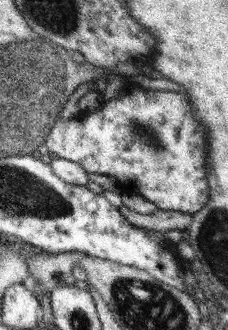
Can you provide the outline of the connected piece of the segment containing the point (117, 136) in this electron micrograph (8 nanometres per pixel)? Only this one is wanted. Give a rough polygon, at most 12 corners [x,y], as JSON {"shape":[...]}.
{"shape":[[121,92],[45,144],[157,209],[209,199],[185,94]]}

